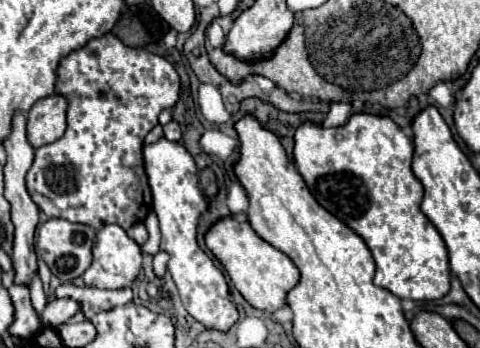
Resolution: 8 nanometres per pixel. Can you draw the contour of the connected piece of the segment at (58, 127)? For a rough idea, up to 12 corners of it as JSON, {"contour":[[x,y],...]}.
{"contour":[[40,99],[28,111],[28,143],[38,149],[66,131],[66,99]]}

